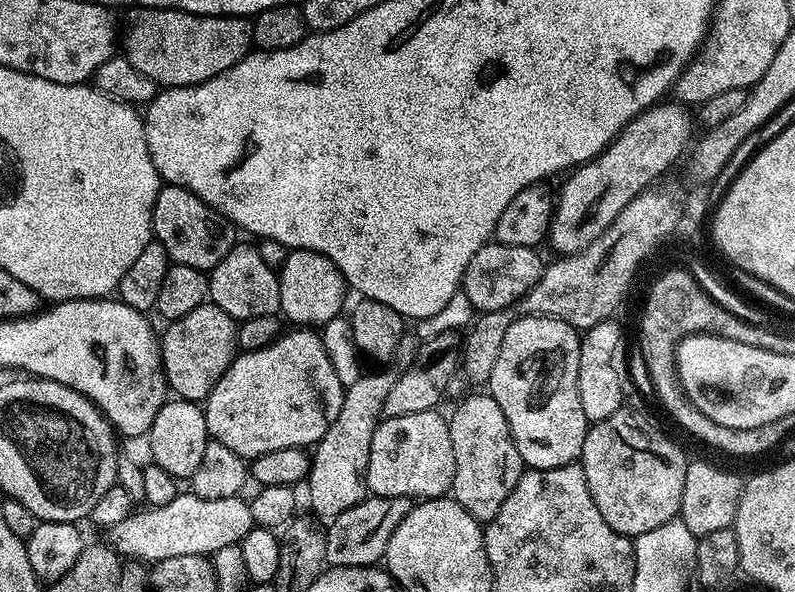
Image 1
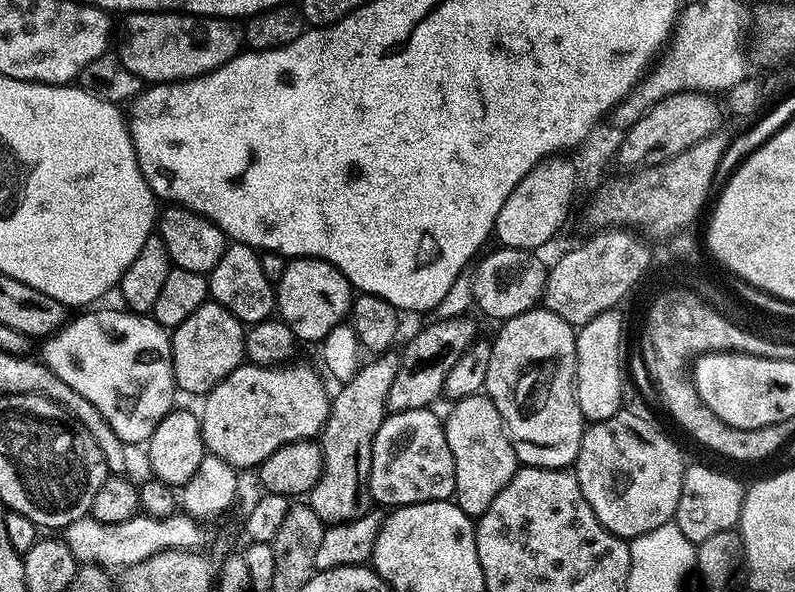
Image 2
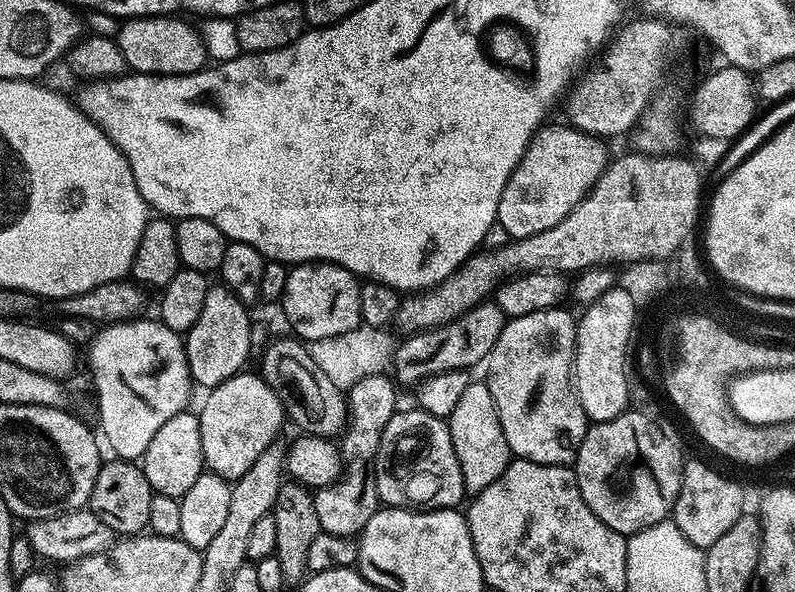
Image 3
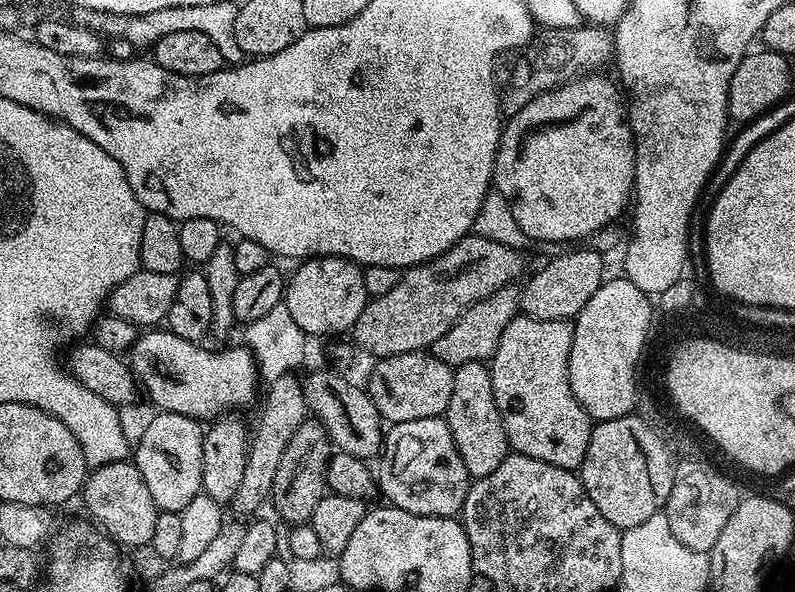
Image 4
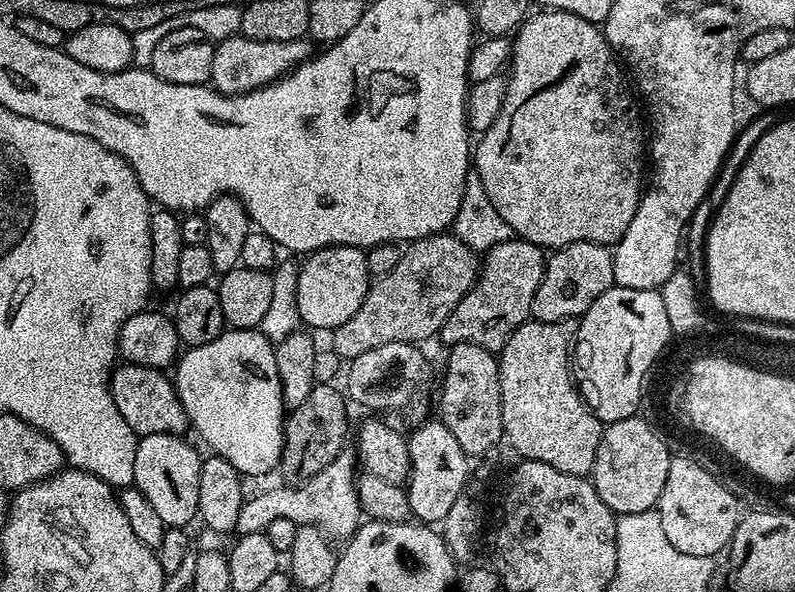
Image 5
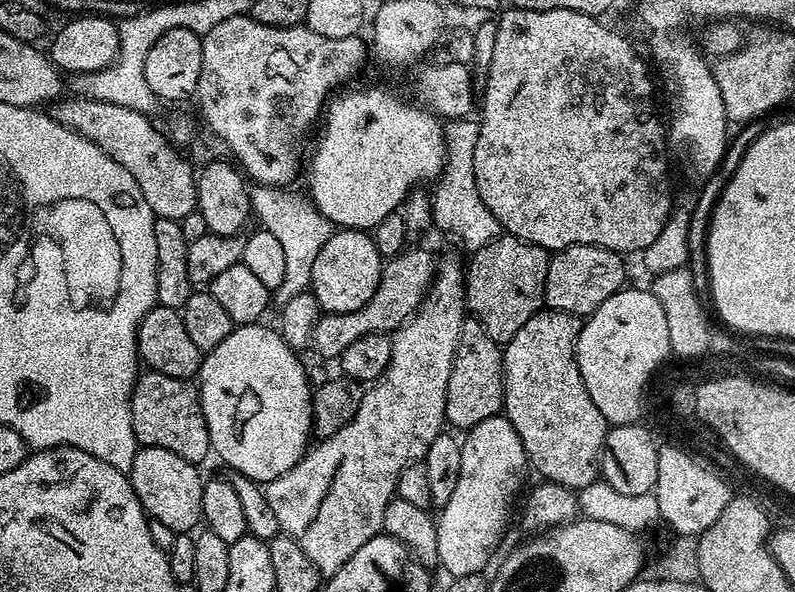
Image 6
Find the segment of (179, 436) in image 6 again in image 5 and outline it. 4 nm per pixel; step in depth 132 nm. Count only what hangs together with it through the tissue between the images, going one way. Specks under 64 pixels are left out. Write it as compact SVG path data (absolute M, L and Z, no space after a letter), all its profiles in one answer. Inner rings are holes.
M121 363L112 369L110 387L114 406L118 406L118 414L126 418L126 426L130 426L130 430L134 430L137 437L150 434L178 436L189 431L188 415L178 398L175 383L164 376L167 375L161 369L137 364Z

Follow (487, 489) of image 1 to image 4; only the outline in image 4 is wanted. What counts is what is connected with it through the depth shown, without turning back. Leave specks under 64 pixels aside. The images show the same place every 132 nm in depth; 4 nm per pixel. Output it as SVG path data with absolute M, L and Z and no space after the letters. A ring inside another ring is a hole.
M479 360L455 365L454 390L450 394L450 406L445 410L443 419L448 422L448 429L454 438L454 446L462 458L462 466L466 466L469 477L479 478L486 474L494 474L494 470L498 470L498 466L502 466L504 459L510 455L506 430L502 426L502 418L494 398L492 373L485 361Z

